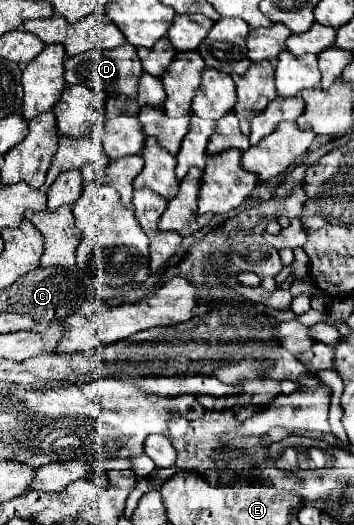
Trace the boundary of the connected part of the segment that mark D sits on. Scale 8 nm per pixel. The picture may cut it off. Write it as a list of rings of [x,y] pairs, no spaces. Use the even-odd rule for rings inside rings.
[[[123,45],[119,49],[93,49],[65,61],[65,81],[69,85],[85,85],[93,89],[99,97],[111,97],[117,93],[133,95],[135,83],[139,81],[141,73],[143,73],[141,61],[135,53],[135,47],[129,53],[129,45]]]

